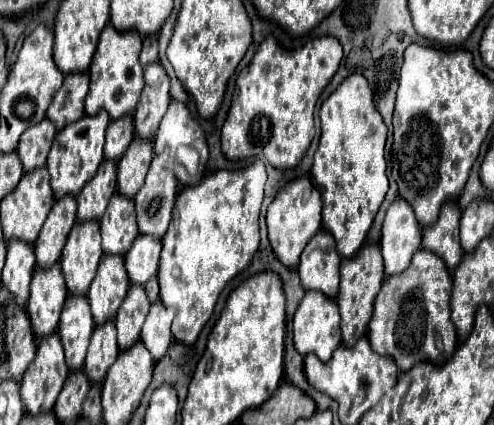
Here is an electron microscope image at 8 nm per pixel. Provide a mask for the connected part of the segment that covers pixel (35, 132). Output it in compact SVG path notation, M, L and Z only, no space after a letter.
M43 119L43 123L37 123L35 127L29 127L17 145L17 153L21 157L23 169L33 171L35 167L43 167L47 161L47 151L51 149L51 143L55 139L55 125L49 119Z

